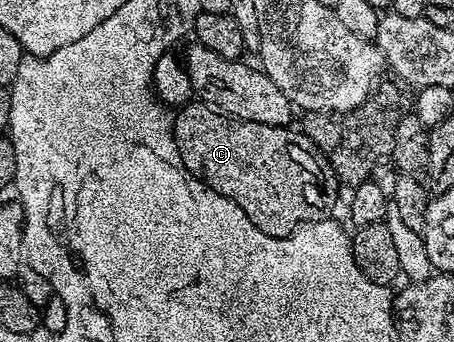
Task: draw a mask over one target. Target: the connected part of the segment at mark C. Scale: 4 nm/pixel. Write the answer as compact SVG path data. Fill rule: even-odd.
M193 100L176 111L173 119L173 143L177 146L177 154L181 158L181 165L184 166L193 177L201 179L201 181L206 182L215 192L219 192L223 196L227 196L235 204L239 204L239 208L243 208L247 220L251 220L251 224L255 224L255 228L259 228L267 236L284 238L286 234L292 234L298 226L303 225L305 222L321 222L334 213L332 211L333 201L337 198L337 186L339 187L337 173L334 172L331 163L323 156L321 149L318 148L307 135L302 134L300 129L290 128L289 126L255 124L247 120L231 118L228 114L221 113L220 110L206 106L205 103L200 100Z

